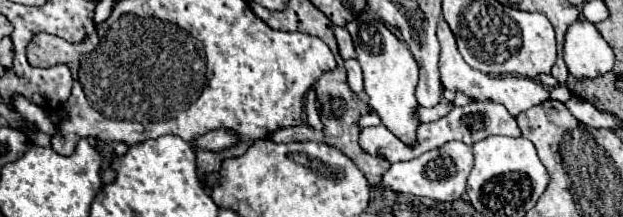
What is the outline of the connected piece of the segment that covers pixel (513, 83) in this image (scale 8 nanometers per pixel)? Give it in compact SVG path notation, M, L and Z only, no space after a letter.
M444 20L438 22L438 40L440 40L440 82L444 88L448 90L460 90L460 92L466 92L468 96L472 96L472 100L494 100L494 102L502 102L508 112L512 116L518 116L522 110L528 110L544 100L548 100L548 90L538 84L536 80L530 80L530 78L522 78L522 76L514 76L514 74L506 74L506 76L488 76L484 72L478 72L474 68L470 68L464 58L460 56L458 48L456 48L456 40L454 40L454 34L452 30L448 28L448 24Z

